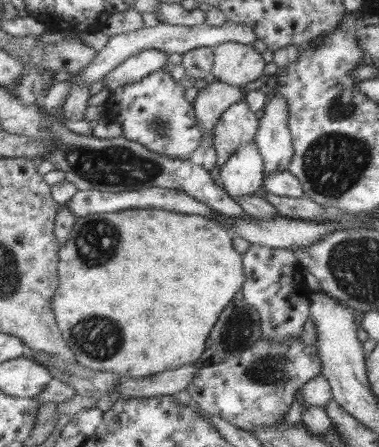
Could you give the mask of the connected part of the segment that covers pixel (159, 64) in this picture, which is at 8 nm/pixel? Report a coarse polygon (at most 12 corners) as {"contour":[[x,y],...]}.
{"contour":[[147,49],[131,55],[105,78],[112,92],[169,69],[168,54]]}

